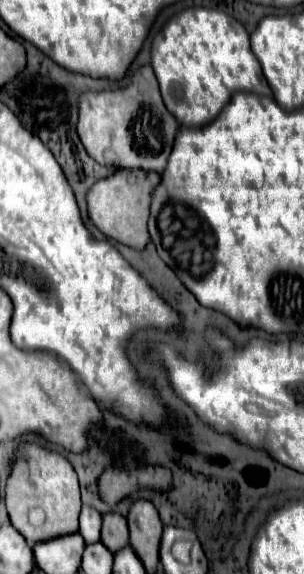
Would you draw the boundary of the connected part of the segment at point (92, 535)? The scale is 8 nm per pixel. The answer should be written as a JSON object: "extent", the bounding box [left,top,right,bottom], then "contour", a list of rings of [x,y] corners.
{"extent":[80,505,100,543],"contour":[[[82,505],[82,511],[80,511],[80,535],[84,537],[86,543],[100,541],[100,513],[90,505]]]}

